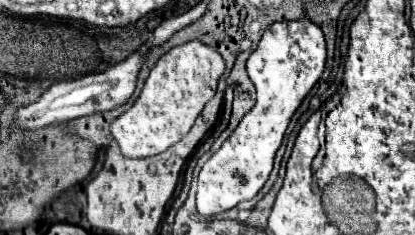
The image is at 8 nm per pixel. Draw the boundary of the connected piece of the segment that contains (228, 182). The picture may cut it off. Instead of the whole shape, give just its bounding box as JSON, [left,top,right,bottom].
[197,19,327,217]

